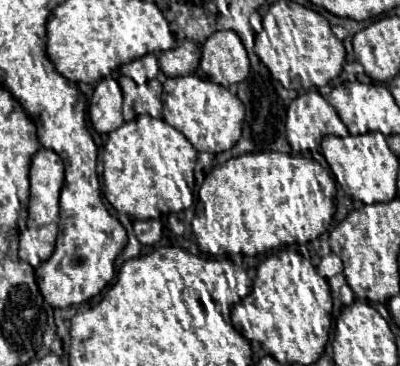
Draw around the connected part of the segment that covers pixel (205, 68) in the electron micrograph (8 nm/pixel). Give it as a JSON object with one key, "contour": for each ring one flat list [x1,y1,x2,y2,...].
{"contour":[[216,31,202,45,198,73,224,87,240,83,250,71,246,49,234,31]]}

